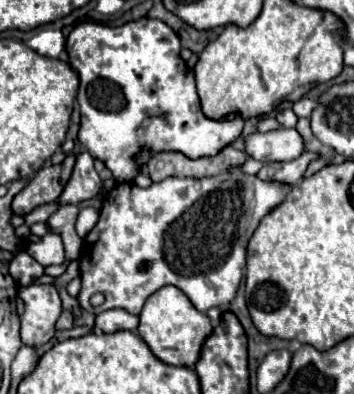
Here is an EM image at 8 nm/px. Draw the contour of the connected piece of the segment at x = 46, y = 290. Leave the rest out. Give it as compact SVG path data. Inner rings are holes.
M32 283L20 287L20 299L26 305L22 317L22 343L40 347L54 337L54 323L62 313L62 301L52 283Z

